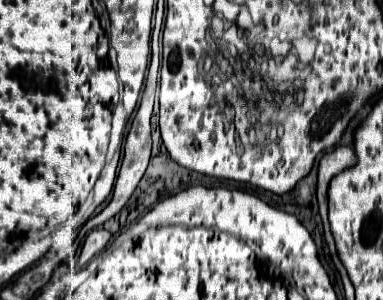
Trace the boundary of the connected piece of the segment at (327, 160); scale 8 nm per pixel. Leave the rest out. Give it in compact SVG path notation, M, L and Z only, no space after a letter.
M337 146L333 152L329 152L321 158L319 178L317 178L319 208L327 208L327 190L329 190L331 178L351 166L355 166L355 150L349 146Z

